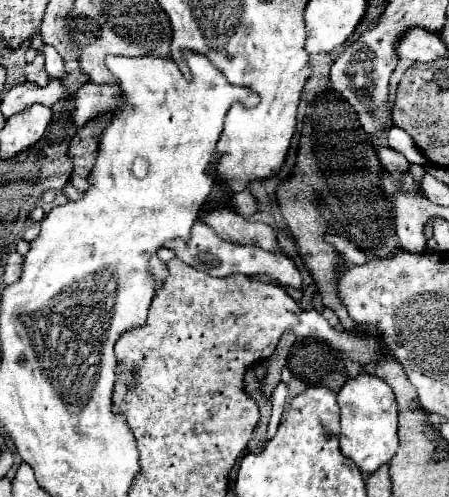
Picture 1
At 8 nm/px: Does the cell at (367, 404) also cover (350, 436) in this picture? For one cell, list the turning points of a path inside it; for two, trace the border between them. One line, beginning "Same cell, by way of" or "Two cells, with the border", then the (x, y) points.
Same cell, by way of (358, 420)

